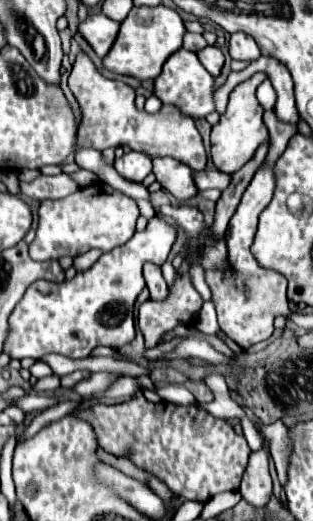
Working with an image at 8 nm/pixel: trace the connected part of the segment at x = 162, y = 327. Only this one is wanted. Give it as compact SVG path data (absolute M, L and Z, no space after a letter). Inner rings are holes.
M183 259L179 271L175 273L175 283L169 287L169 295L167 295L165 301L145 301L145 303L141 303L141 307L139 307L139 327L143 331L147 347L155 347L167 331L173 331L179 325L193 327L197 323L203 299L197 293L195 285L189 277L189 269L191 269L189 259Z

